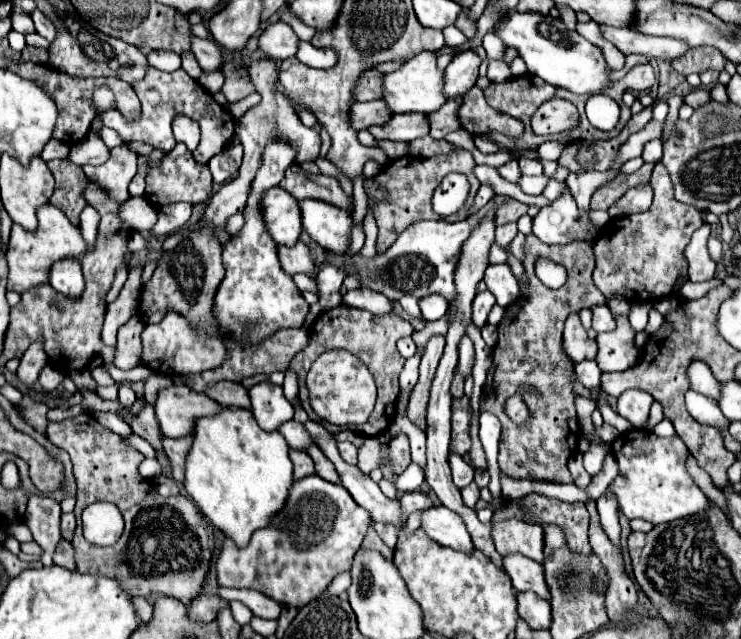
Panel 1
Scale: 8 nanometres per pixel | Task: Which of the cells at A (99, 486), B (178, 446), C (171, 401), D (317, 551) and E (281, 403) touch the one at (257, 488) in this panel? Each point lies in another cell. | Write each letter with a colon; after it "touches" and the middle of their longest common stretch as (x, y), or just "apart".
A: touches (199, 509)
B: touches (185, 459)
C: touches (205, 416)
D: touches (262, 527)
E: touches (259, 425)

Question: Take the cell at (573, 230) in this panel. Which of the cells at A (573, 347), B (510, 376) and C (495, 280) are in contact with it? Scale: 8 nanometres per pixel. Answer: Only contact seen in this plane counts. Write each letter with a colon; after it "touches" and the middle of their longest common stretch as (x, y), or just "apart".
A: apart
B: touches (556, 244)
C: apart

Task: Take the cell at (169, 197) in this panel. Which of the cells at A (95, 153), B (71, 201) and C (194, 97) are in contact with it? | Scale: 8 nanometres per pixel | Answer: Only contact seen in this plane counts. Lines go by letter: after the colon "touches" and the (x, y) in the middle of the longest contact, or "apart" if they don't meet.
A: apart
B: apart
C: touches (162, 157)

